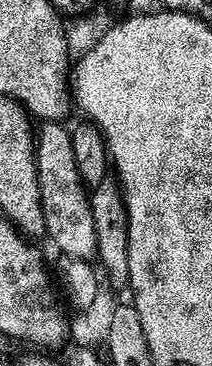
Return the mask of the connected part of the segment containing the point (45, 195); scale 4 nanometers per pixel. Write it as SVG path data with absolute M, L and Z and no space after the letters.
M43 121L36 129L36 167L40 183L40 203L44 211L46 237L58 244L67 258L90 261L97 254L96 227L88 200L87 186L83 185L76 171L72 155L71 130L57 121Z

